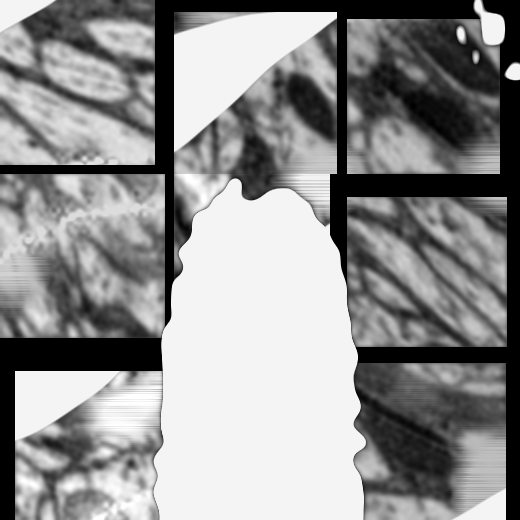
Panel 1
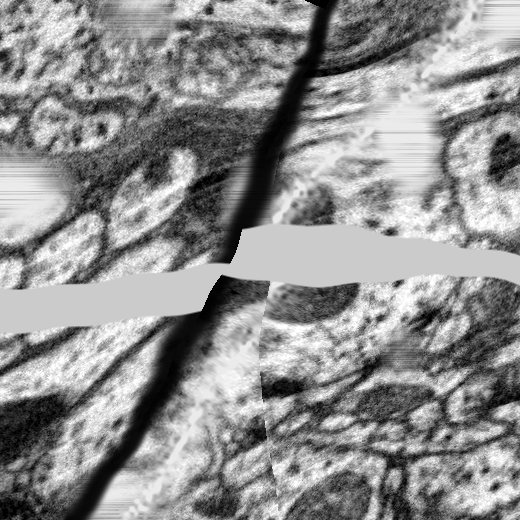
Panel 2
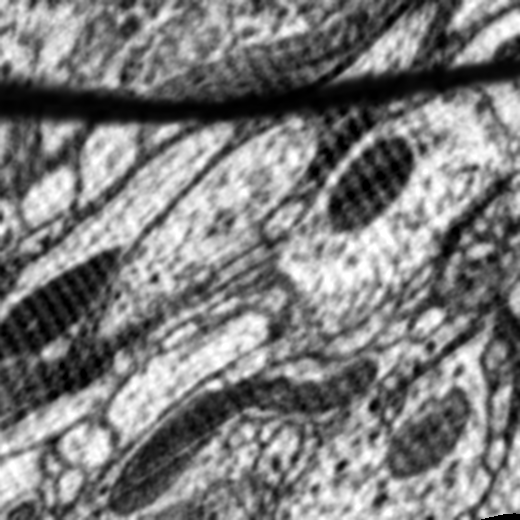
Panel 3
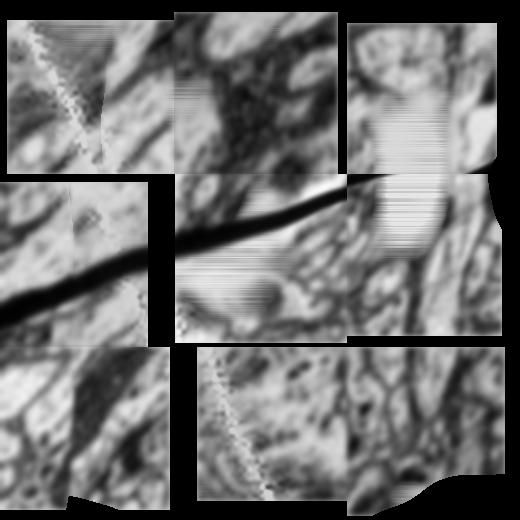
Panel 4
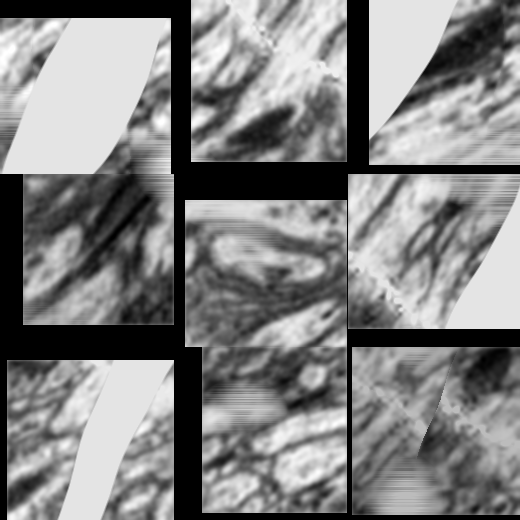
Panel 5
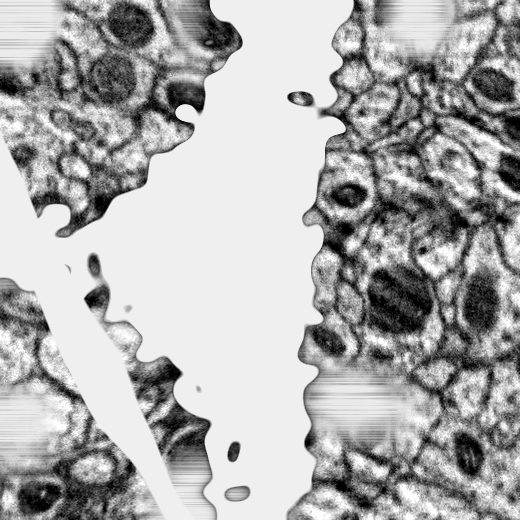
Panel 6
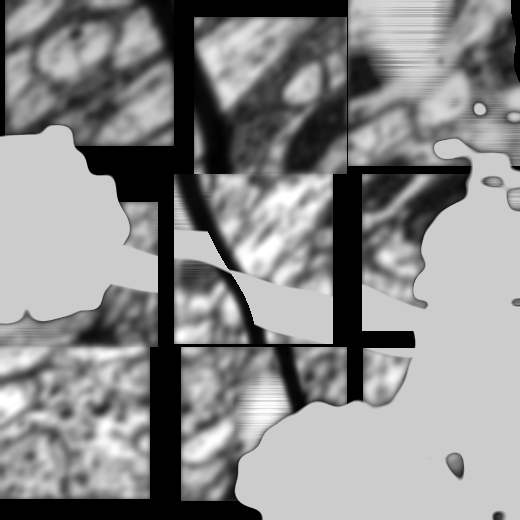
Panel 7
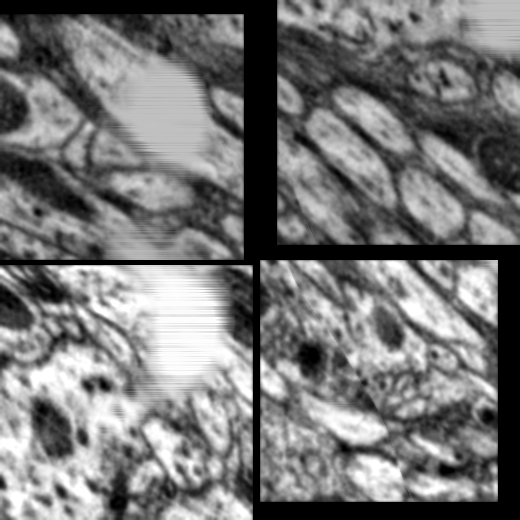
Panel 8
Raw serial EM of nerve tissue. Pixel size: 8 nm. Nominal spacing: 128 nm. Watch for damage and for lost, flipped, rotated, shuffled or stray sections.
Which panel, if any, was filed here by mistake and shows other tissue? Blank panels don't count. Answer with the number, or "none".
6

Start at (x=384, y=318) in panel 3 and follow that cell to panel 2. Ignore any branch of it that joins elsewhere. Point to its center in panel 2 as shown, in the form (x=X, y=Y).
(x=259, y=459)

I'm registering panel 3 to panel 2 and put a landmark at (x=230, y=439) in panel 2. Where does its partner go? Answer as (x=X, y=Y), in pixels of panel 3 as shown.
(x=315, y=332)

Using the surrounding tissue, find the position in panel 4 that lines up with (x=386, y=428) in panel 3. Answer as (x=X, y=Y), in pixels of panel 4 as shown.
(x=316, y=351)

